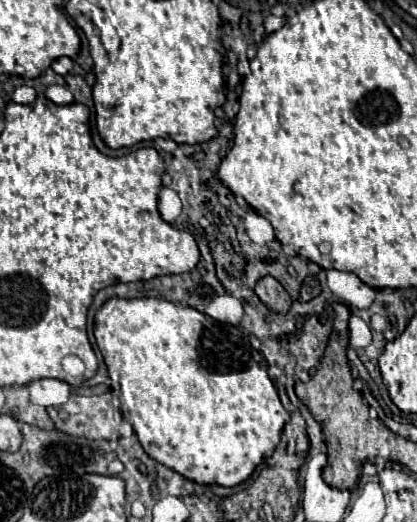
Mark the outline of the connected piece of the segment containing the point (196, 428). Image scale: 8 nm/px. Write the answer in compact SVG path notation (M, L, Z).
M113 297L109 299L97 313L95 313L95 339L97 339L97 347L103 355L108 374L111 379L111 395L114 405L123 411L123 417L133 425L145 453L163 463L165 467L181 473L183 477L195 481L195 483L207 483L207 485L223 485L223 487L233 487L243 483L253 469L259 465L259 461L263 457L269 457L273 453L273 449L279 443L281 437L281 429L283 425L289 421L289 413L283 409L277 389L273 385L273 381L267 375L267 367L261 365L257 359L263 359L263 355L251 347L249 337L227 323L219 323L211 317L207 317L205 313L199 313L193 307L187 305L177 305L165 299L155 299L155 297L143 297L143 299L121 299L121 297Z

